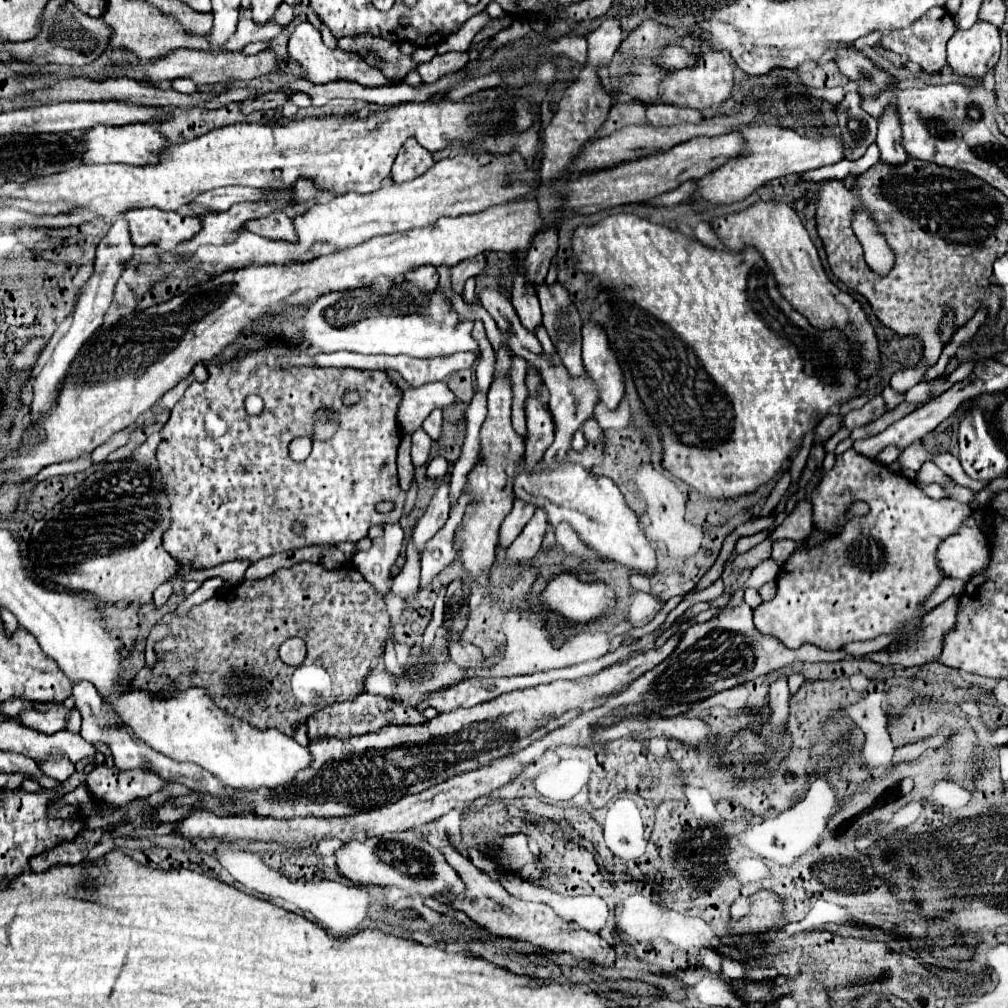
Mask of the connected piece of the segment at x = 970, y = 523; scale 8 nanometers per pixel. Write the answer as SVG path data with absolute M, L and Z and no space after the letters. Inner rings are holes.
M975 517L966 519L959 533L953 533L945 541L941 541L937 549L937 561L945 577L957 577L963 581L973 577L983 569L983 565L987 565L987 539L981 533Z

